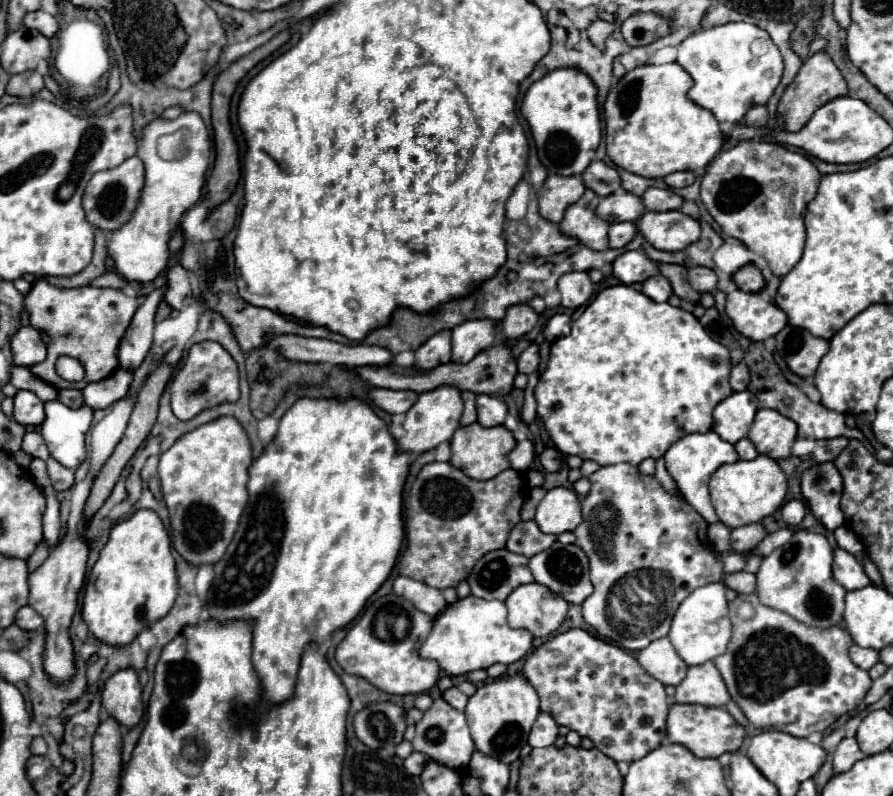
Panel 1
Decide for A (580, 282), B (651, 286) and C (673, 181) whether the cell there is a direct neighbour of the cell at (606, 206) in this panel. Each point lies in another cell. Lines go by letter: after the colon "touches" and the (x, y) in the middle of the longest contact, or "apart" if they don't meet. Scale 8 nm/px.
A: apart
B: apart
C: apart

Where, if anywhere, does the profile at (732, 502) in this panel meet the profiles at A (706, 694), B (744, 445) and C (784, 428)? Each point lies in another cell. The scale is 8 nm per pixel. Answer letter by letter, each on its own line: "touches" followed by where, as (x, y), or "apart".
A: apart
B: touches (749, 459)
C: touches (768, 456)

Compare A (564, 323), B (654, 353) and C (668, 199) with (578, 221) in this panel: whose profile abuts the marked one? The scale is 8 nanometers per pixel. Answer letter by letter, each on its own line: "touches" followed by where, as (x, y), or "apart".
A: apart
B: apart
C: apart

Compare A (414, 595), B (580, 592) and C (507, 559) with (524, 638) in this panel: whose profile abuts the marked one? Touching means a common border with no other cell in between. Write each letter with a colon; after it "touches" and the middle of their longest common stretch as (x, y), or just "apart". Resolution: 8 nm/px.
A: touches (441, 612)
B: apart
C: touches (486, 599)

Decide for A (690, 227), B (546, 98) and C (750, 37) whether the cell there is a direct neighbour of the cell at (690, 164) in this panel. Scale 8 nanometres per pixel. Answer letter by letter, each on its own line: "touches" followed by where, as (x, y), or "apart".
A: apart
B: touches (601, 121)
C: touches (692, 100)

